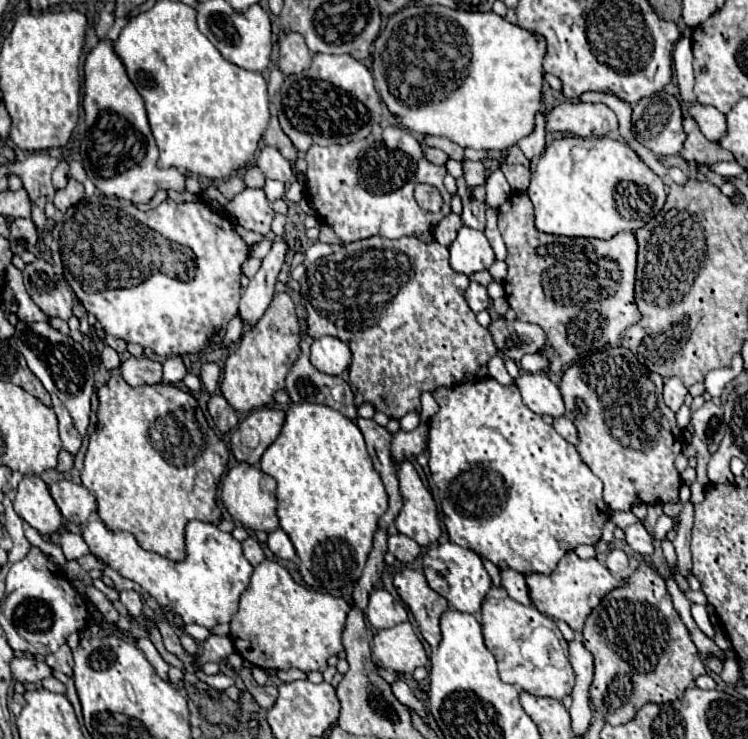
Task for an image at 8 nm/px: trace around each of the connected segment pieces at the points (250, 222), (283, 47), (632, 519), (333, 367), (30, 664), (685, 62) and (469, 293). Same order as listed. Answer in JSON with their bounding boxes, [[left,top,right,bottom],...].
[[225,189,275,235],[277,33,311,75],[611,511,640,529],[311,337,351,375],[11,657,51,685],[673,37,696,104],[465,281,489,313]]

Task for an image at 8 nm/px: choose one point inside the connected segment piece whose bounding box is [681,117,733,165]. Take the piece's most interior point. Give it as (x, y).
(697, 148)

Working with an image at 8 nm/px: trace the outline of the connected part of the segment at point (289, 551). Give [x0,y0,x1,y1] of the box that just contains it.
[267,527,295,561]

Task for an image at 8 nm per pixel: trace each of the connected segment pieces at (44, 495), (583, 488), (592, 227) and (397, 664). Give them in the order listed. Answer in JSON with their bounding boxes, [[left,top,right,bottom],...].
[[13,475,63,535],[427,377,611,575],[527,137,665,239],[373,623,427,673]]

